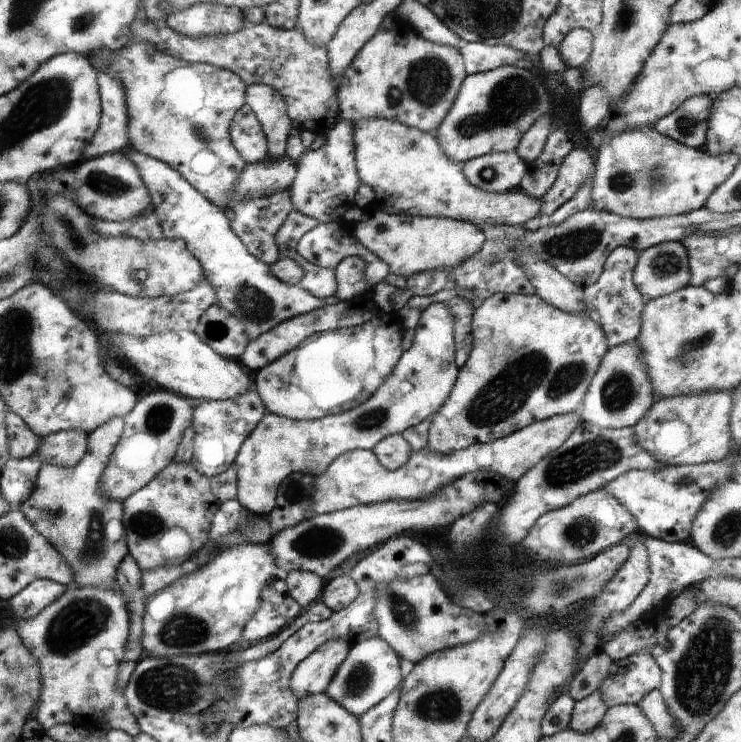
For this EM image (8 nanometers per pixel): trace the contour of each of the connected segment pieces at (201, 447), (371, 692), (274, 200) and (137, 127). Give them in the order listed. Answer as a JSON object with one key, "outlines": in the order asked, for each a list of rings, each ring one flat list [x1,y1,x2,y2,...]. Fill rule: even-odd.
{"outlines":[[[248,390,238,398,223,401,199,401,196,405,194,430,194,453,190,464,208,479,218,476,234,464,240,446,256,425,268,413,266,404,256,390]],[[376,636,360,641,350,648,326,693,339,702,340,706,360,718,362,714,379,705,384,698,388,698,394,690,400,690,402,684,399,655,383,638]],[[291,189,279,190,278,193,270,194,266,198,244,200,240,204,230,205,229,207,232,210,232,220,229,220,230,228,244,242,248,252,269,267,274,265,282,256,278,243,279,229,282,228,284,220,294,211]],[[131,42,114,51,110,64,112,66,108,66,106,72,112,72,124,86,128,148,165,162,212,204,221,208,228,206,228,198,231,198,231,192,239,184,247,166,247,161,231,141,232,121,247,104,247,84,244,80,228,69,174,58,172,54,160,50,160,46,152,46,152,42]]]}

